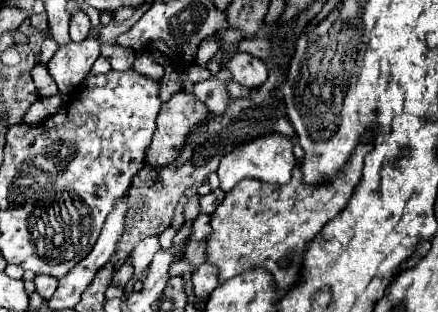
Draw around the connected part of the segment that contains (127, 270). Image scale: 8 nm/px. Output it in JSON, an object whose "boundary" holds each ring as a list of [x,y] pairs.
{"boundary":[[[127,259],[127,261],[115,271],[115,275],[113,275],[113,283],[125,287],[125,285],[131,281],[131,277],[133,277],[133,265],[131,265],[131,259]]]}

